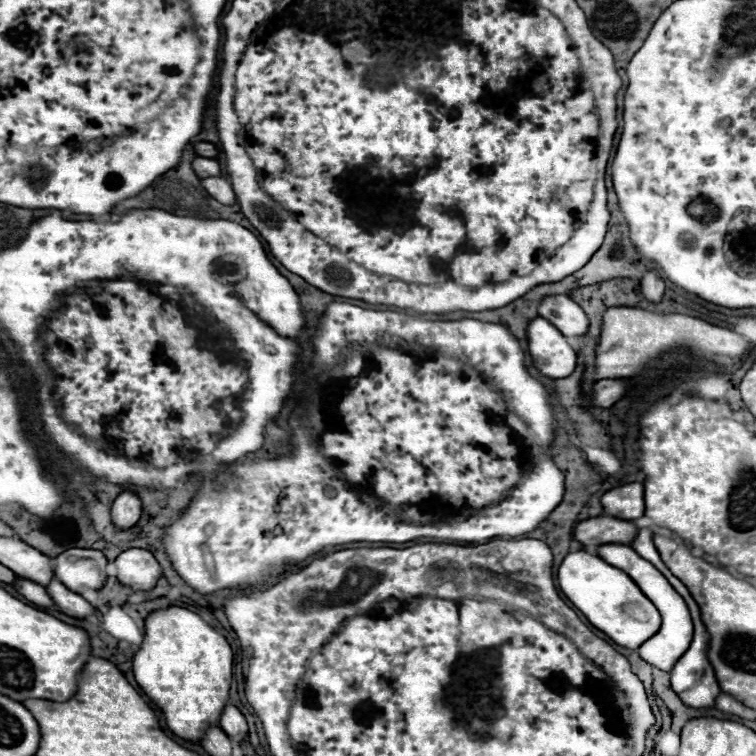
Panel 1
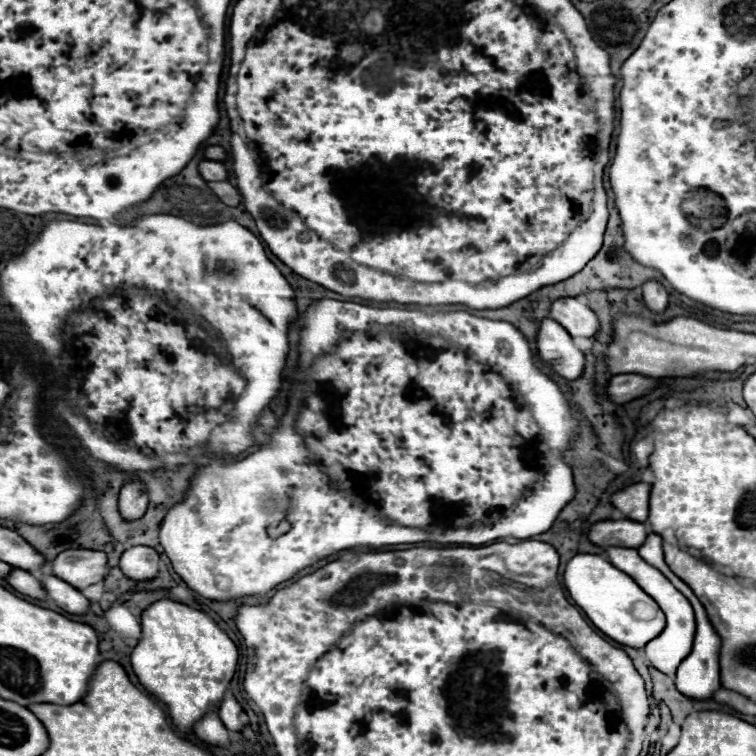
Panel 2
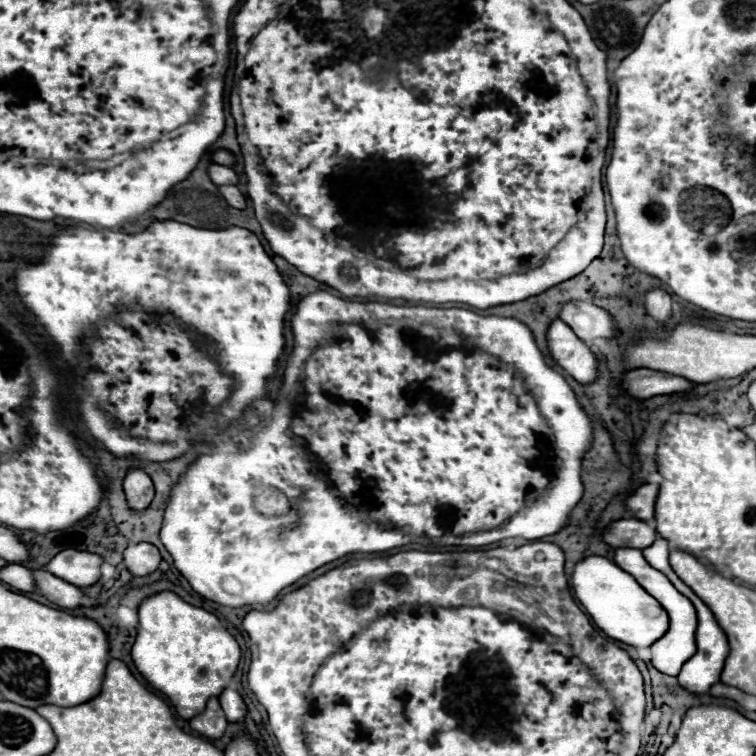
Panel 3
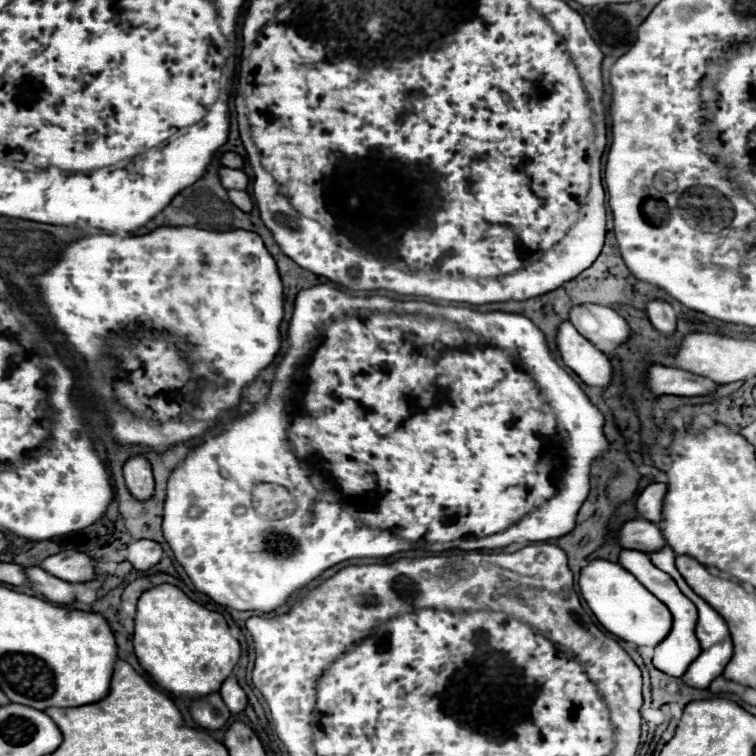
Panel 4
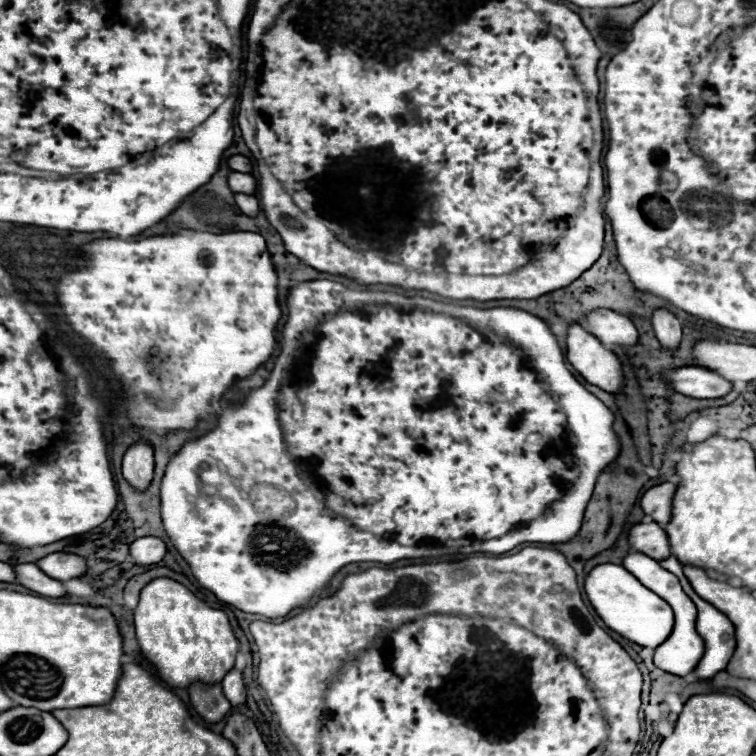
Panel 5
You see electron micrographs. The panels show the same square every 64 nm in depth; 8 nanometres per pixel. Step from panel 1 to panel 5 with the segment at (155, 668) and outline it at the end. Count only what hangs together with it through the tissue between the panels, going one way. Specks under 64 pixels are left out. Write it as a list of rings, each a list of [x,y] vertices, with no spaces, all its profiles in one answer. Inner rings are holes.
[[[154,578],[142,588],[134,624],[144,658],[170,688],[188,688],[198,680],[206,684],[220,682],[234,666],[238,640],[226,612],[210,608],[172,578]]]

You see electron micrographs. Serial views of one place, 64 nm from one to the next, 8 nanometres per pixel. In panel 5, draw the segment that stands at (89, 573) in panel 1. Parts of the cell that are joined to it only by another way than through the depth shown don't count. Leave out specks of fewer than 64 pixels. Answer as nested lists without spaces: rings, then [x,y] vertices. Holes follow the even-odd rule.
[[[64,552],[48,554],[42,560],[38,560],[36,566],[46,576],[56,580],[70,580],[70,578],[80,578],[86,574],[86,560],[76,554],[64,554]]]

